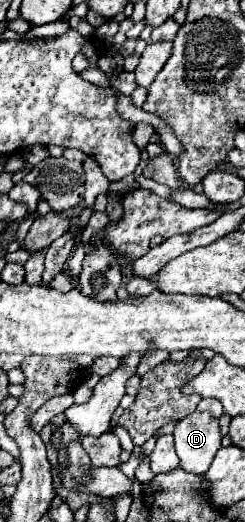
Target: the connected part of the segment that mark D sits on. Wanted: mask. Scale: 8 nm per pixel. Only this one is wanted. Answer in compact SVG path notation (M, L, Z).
M196 411L178 421L174 439L180 467L196 475L206 473L216 457L216 451L222 447L220 425L210 411Z

